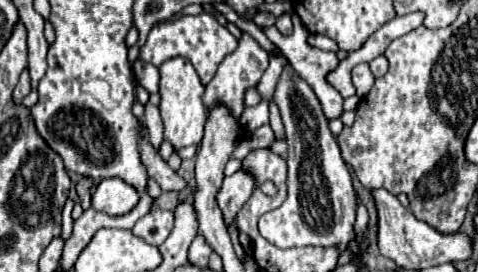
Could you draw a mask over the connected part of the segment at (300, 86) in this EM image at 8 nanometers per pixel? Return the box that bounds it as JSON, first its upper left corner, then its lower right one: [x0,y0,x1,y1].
[261,64,357,254]

